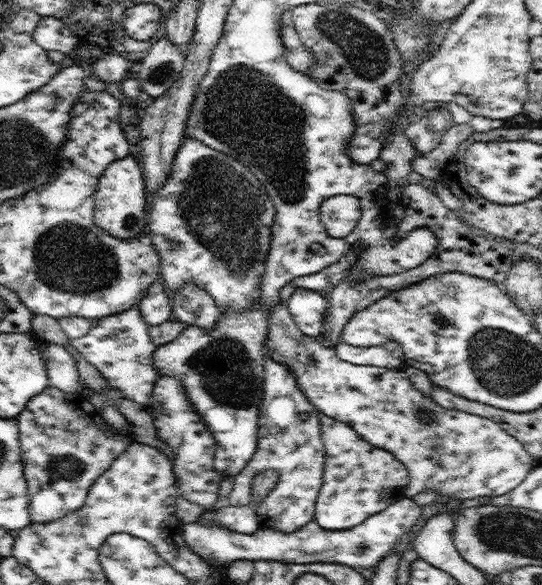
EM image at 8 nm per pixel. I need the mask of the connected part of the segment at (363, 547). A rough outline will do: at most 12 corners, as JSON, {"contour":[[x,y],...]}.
{"contour":[[404,496],[350,529],[316,521],[245,534],[190,523],[208,563],[276,560],[374,568],[422,515]]}

